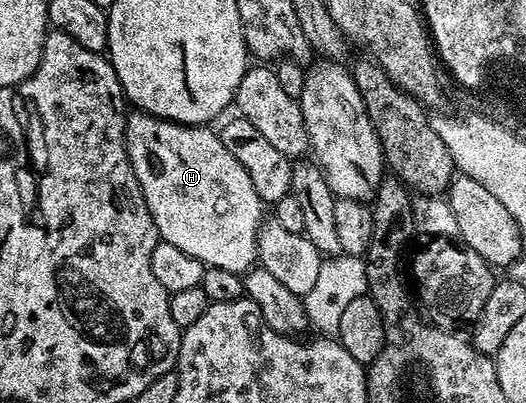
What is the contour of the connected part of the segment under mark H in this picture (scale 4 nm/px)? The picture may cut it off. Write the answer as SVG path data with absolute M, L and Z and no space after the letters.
M133 112L125 120L125 147L129 163L135 172L135 180L139 180L139 188L143 192L145 203L157 225L158 235L164 241L175 244L175 248L183 248L183 252L187 252L187 256L195 256L199 261L205 263L206 267L214 266L215 268L227 269L229 272L241 276L254 269L257 262L257 232L263 225L263 217L261 218L263 203L255 192L255 188L251 184L251 176L247 176L243 164L239 164L239 160L235 160L235 156L231 156L231 152L225 147L225 141L222 140L220 133L216 129L214 131L209 129L213 128L181 126L178 122L168 122L150 114Z

